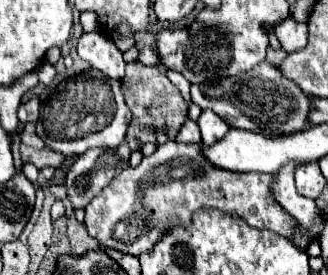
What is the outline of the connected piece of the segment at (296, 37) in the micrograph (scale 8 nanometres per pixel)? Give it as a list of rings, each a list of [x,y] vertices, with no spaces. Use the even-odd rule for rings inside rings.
[[[288,18],[278,24],[276,36],[278,36],[282,48],[290,54],[290,52],[298,52],[306,46],[308,30],[306,30],[306,24],[300,24],[300,22],[294,22],[292,18]]]

